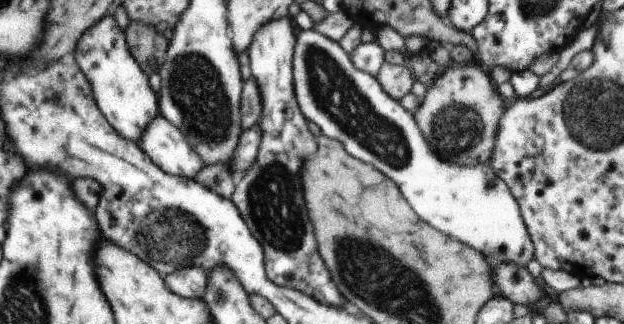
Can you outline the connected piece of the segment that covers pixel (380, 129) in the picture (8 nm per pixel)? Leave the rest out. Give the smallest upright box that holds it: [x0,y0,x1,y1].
[293,30,533,267]

